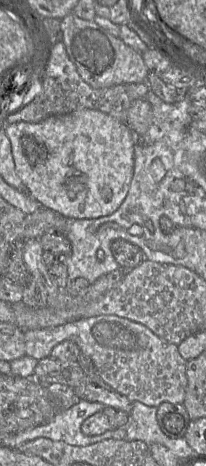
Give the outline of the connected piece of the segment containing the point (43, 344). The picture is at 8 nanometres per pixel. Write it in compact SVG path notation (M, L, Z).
M100 315L79 319L60 326L24 331L25 356L36 360L49 357L59 343L69 340L81 350L81 354L91 360L101 379L114 391L126 396L131 402L138 401L157 408L161 403L183 404L186 387L186 363L178 352L178 346L155 335L146 326L116 315Z

